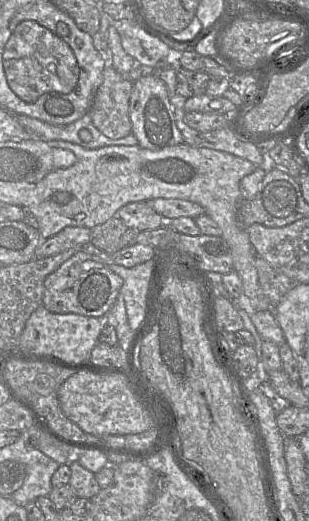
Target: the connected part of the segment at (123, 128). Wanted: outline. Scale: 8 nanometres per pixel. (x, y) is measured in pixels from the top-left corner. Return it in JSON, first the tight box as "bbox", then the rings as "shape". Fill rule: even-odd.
{"bbox":[89,66,133,139],"shape":[[[113,66],[105,67],[103,80],[89,110],[93,125],[110,139],[132,134],[129,104],[133,82]]]}

